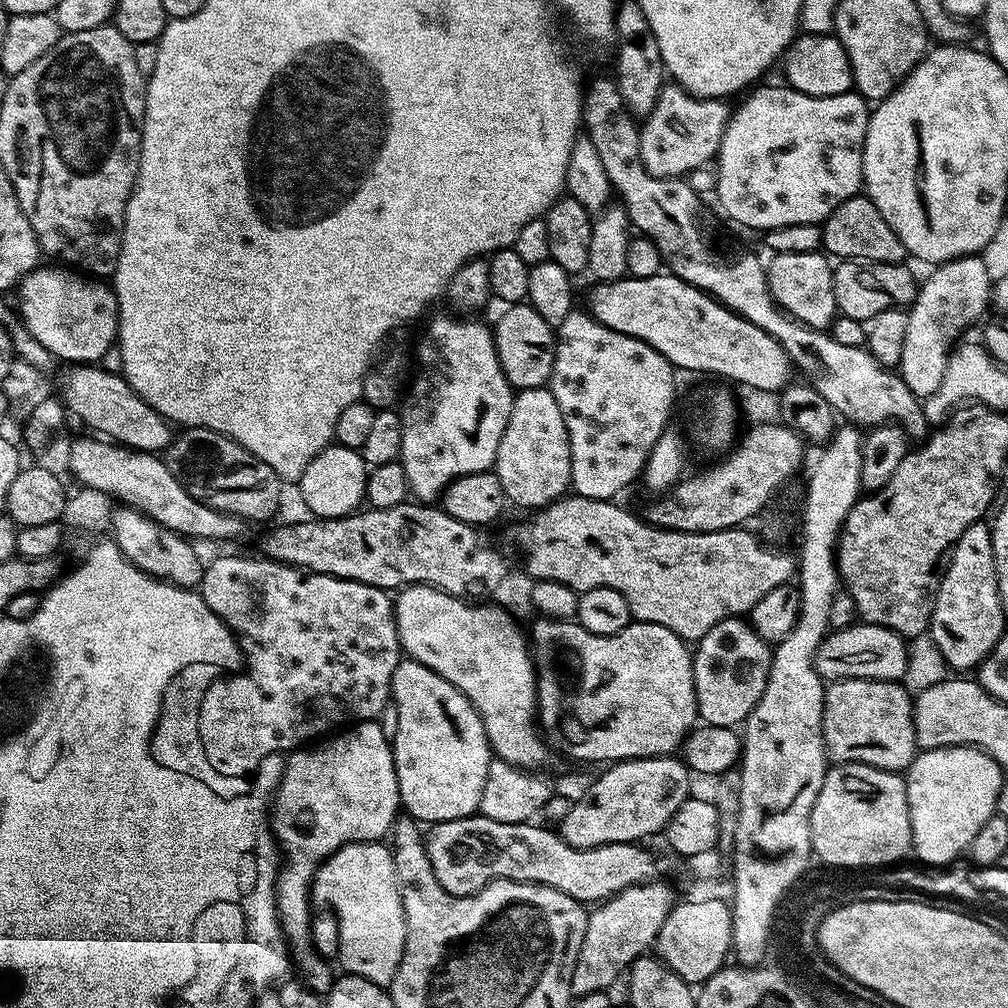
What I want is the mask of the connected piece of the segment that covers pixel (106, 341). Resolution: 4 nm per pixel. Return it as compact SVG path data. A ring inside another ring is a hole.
M37 266L18 285L19 319L57 361L69 365L103 361L117 343L120 330L120 311L115 291L109 285L108 288L104 285L107 283L89 278L79 271L64 266L44 267Z

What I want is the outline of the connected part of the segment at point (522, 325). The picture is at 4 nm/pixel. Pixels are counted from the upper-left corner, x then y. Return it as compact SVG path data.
M525 302L503 309L504 313L494 323L498 362L513 389L543 388L551 381L552 367L556 357L556 333L546 318Z

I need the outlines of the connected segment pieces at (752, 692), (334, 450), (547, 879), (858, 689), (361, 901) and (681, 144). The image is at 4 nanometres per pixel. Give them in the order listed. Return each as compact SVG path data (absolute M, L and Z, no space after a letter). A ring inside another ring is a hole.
M744 618L718 622L695 645L692 658L696 683L696 710L705 725L735 729L743 725L766 690L772 648Z
M335 442L323 448L319 454L306 466L300 475L298 487L304 504L313 517L322 520L333 520L339 516L351 516L361 507L366 490L366 478L369 465L364 463L364 457L354 448L347 448Z
M473 814L466 818L454 818L446 822L438 822L427 829L424 845L430 858L430 866L434 870L434 878L446 890L455 896L473 896L492 880L517 880L523 884L545 884L554 890L562 890L562 894L570 894L570 898L579 900L585 906L617 896L635 884L647 884L661 875L660 864L647 852L635 844L603 844L597 848L575 848L560 837L559 831L539 828L536 822L515 824L514 822L494 821L481 814Z
M838 680L827 685L824 693L824 750L827 759L841 764L869 764L875 768L884 768L888 772L903 773L912 765L912 760L918 754L916 735L914 734L914 718L912 717L913 697L908 696L903 683L895 680Z
M384 842L347 844L317 868L312 882L311 895L315 903L327 906L335 912L336 921L340 924L339 959L344 960L345 966L348 967L345 969L351 975L366 978L374 986L391 985L404 953L404 907L400 897L396 867L391 858L391 847Z
M675 82L665 83L658 94L658 102L654 102L654 110L643 117L640 129L640 157L646 170L658 178L684 178L695 168L700 168L704 163L715 161L720 150L720 143L730 119L730 108L727 108L723 99L702 100L698 96L691 96L686 89Z

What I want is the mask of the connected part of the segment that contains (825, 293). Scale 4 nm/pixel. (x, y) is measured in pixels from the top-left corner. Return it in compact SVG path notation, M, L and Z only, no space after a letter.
M823 251L806 254L775 253L767 261L768 285L774 302L788 315L801 320L806 326L821 330L831 329L836 319L836 299L834 298L834 282L832 281L833 265Z

